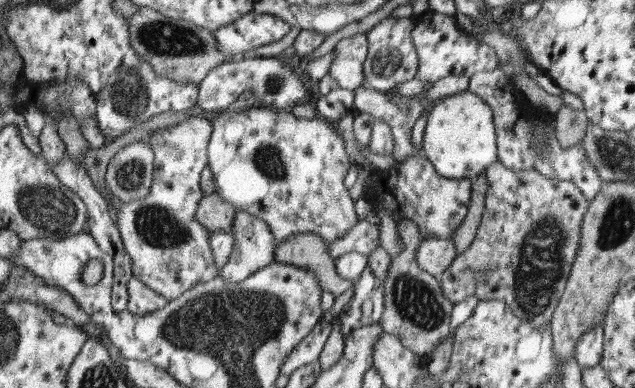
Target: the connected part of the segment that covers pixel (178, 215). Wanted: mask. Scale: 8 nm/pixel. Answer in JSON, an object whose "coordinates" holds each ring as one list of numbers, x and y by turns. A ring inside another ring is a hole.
{"coordinates":[[204,115,190,116,174,124,172,128,158,128,148,137,149,145,155,151,156,167,151,193,143,200,120,203,118,208,118,230,124,248,132,260,132,276,169,301,192,289,196,283,210,281,220,274,220,268,212,254,211,232,197,220,198,205,204,196,200,182,203,169,208,168,207,148,213,129,210,120]]}

